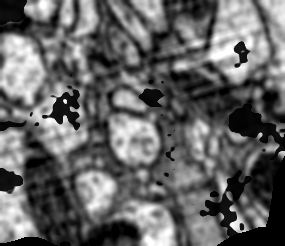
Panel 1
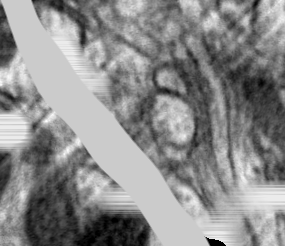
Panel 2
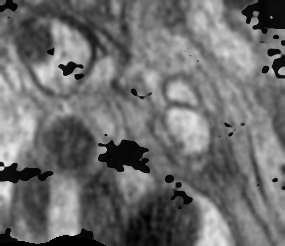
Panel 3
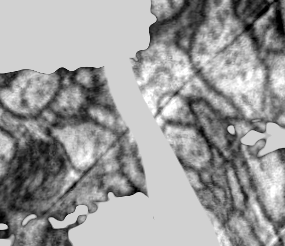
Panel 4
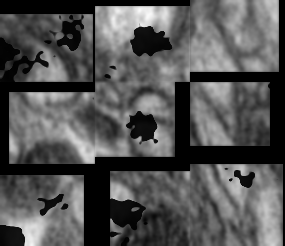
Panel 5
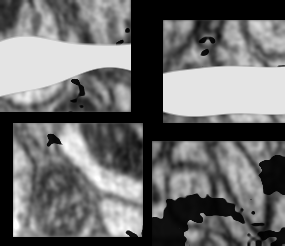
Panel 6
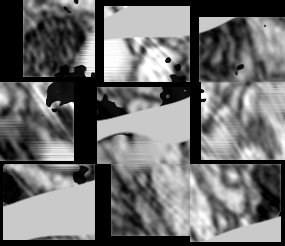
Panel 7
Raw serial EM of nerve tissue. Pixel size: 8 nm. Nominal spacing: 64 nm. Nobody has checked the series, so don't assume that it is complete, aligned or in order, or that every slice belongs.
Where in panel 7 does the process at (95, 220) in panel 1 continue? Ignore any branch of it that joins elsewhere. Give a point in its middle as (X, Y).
(277, 45)

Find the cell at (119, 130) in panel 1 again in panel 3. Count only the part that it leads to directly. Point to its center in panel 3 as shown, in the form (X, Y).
(191, 130)

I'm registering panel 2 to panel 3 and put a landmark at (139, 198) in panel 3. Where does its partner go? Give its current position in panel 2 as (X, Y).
(95, 201)

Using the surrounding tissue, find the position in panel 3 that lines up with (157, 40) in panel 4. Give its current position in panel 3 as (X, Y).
(160, 22)

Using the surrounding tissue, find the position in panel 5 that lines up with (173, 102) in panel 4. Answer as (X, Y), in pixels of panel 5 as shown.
(144, 99)

